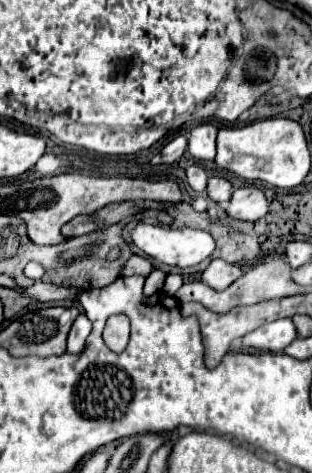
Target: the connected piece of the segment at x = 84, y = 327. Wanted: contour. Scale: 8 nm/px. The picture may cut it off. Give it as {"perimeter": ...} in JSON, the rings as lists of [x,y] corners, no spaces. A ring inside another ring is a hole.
{"perimeter":[[[81,313],[75,319],[75,323],[73,323],[71,331],[69,331],[69,337],[67,337],[67,353],[81,353],[83,347],[85,347],[87,337],[89,337],[89,333],[91,333],[91,321]]]}

